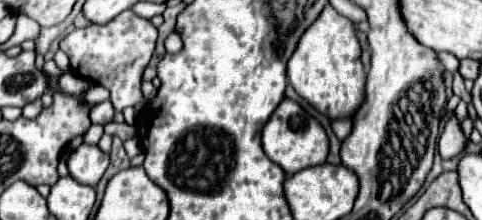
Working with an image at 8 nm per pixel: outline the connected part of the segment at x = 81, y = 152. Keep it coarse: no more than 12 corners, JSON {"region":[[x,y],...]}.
{"region":[[81,144],[69,158],[69,174],[97,186],[109,166],[99,146]]}

